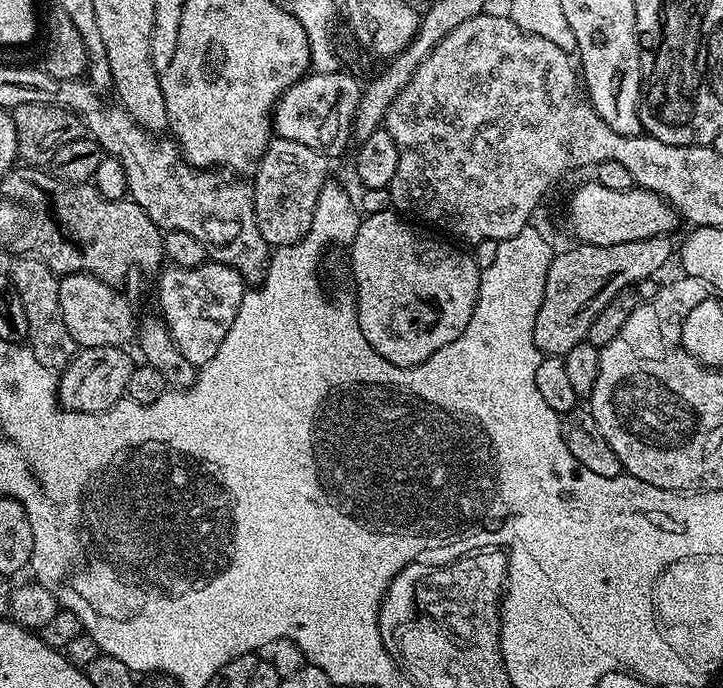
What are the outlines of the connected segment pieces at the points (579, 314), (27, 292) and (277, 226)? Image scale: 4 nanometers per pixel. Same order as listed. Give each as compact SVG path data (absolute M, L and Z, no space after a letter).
M655 236L654 238L642 238L638 242L622 242L618 246L590 246L589 244L577 243L576 248L568 248L565 252L557 251L552 257L548 273L546 274L546 290L542 298L542 306L538 306L538 318L534 322L534 342L537 348L540 349L544 356L562 356L567 352L574 350L574 346L585 343L588 339L588 331L590 330L590 322L594 322L594 318L598 318L598 314L602 310L602 306L606 306L606 302L610 302L610 298L614 298L614 294L618 294L618 290L626 290L634 284L640 284L644 280L651 280L657 274L656 271L667 262L668 259L673 259L674 244L671 244L671 239L668 236Z
M39 255L20 256L10 267L10 283L18 290L22 298L22 306L26 310L26 326L28 327L27 347L31 348L34 358L42 362L42 366L53 370L62 370L71 362L78 351L74 338L70 338L70 330L66 330L66 322L62 322L62 306L58 306L58 286L60 276L52 271L52 267Z
M279 137L269 141L267 150L253 175L252 197L255 202L255 222L269 247L293 245L310 230L322 186L328 183L329 159L309 146Z

